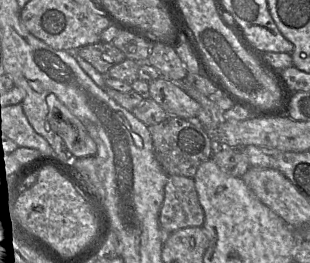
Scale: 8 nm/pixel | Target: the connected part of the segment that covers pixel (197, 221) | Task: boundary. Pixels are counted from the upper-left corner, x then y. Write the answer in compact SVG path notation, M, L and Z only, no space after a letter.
M171 175L165 186L165 197L159 214L160 227L170 233L188 227L203 227L205 213L194 178Z

